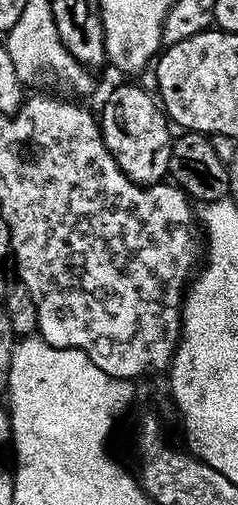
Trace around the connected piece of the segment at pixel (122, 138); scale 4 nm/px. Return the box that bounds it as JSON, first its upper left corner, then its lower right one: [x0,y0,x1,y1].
[98,82,173,185]

